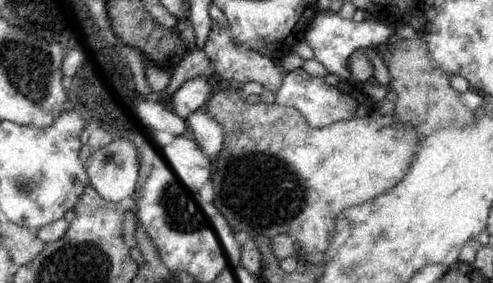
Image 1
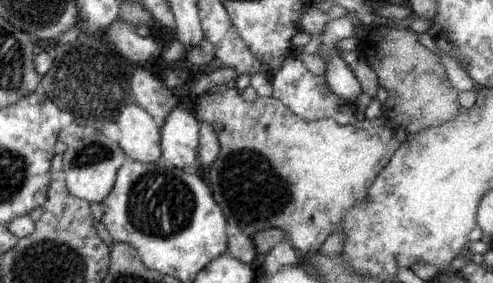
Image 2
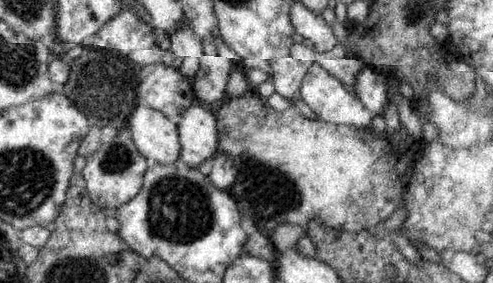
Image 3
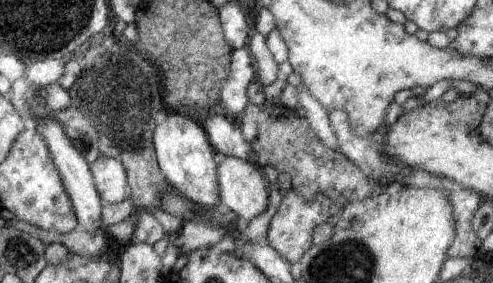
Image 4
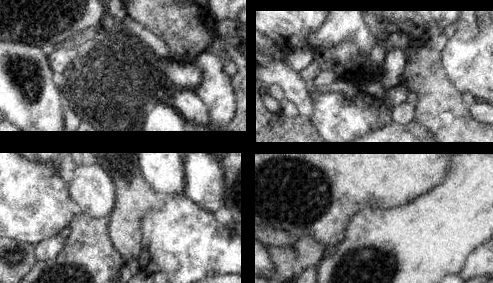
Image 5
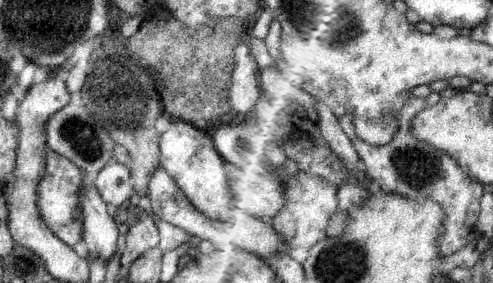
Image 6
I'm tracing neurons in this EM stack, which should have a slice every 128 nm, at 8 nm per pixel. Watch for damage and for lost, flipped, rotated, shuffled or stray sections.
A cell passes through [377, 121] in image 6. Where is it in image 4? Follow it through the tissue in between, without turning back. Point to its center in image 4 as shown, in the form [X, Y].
[350, 58]

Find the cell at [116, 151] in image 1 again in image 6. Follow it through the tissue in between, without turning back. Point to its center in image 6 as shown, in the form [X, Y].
[114, 182]

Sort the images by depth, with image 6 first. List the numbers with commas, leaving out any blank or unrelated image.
6, 4, 5, 1, 2, 3

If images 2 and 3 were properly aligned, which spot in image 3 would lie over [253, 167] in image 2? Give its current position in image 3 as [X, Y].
[277, 169]

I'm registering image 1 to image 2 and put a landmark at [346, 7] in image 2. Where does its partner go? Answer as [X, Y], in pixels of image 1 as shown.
[345, 10]

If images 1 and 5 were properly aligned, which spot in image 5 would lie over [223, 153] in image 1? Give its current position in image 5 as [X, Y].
[228, 158]

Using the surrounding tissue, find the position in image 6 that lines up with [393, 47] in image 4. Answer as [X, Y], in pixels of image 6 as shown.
[395, 42]

